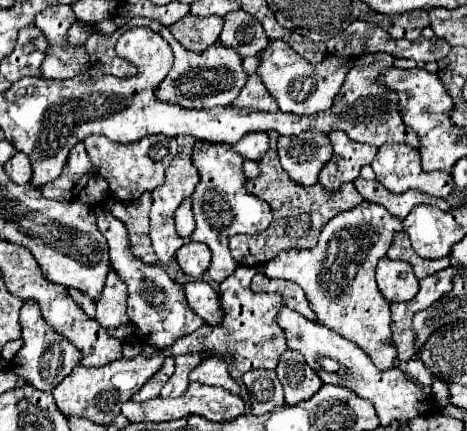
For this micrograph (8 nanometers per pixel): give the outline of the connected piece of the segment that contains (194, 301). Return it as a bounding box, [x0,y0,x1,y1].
[183,280,223,324]

